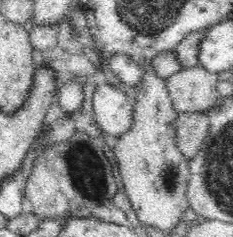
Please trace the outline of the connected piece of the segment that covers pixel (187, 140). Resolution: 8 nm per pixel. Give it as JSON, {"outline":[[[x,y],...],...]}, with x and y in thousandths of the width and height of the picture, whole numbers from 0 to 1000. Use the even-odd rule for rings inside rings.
{"outline":[[[781,473],[760,481],[755,591],[764,633],[811,675],[841,658],[893,565],[901,502],[893,477]]]}

